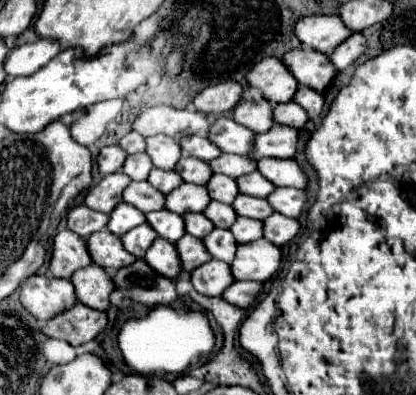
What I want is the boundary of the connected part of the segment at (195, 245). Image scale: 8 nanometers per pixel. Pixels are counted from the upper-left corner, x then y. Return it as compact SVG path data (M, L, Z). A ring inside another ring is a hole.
M184 235L180 241L176 241L176 251L180 257L180 265L184 271L194 271L204 261L210 261L212 255L206 253L206 247L202 245L202 239L196 239L192 235Z

